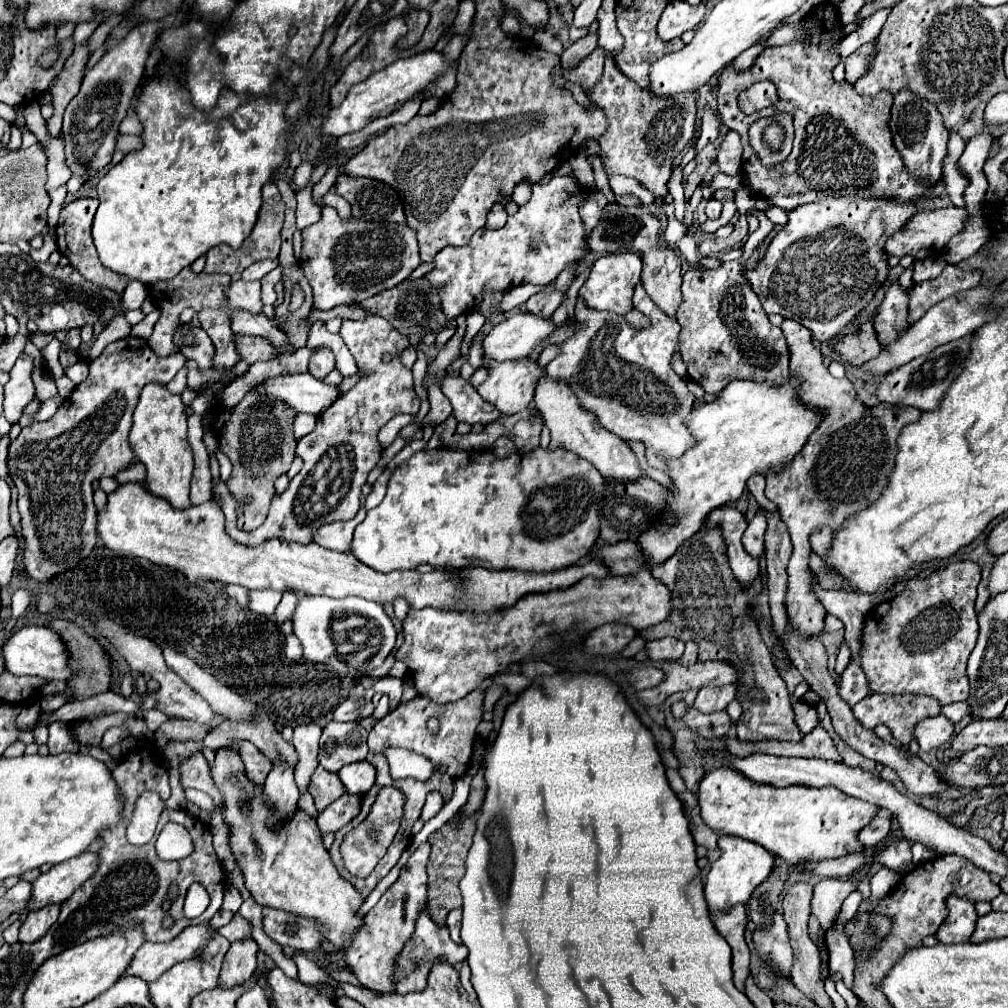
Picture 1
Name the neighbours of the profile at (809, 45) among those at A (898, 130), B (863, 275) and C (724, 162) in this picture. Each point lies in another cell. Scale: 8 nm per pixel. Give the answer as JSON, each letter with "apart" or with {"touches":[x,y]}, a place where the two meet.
{"A":{"touches":[898,149]},"B":{"touches":[881,198]},"C":{"touches":[741,145]}}

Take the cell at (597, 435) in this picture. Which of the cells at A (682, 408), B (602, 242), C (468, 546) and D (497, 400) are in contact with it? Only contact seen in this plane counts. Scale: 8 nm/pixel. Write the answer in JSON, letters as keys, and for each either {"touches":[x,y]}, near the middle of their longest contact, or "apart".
{"A":{"touches":[578,397]},"B":"apart","C":{"touches":[581,457]},"D":{"touches":[537,382]}}

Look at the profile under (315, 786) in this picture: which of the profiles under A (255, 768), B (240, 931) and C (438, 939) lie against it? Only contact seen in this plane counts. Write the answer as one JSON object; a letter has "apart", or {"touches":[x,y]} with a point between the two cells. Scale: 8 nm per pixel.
{"A":"apart","B":"apart","C":"apart"}

